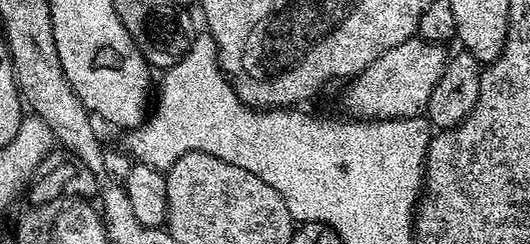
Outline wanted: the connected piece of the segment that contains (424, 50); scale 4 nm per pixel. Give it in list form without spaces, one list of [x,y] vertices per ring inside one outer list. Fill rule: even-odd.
[[[419,38],[386,50],[345,87],[349,87],[344,92],[344,108],[348,111],[345,113],[361,120],[405,120],[421,115],[427,109],[430,94],[434,94],[434,86],[438,86],[438,78],[442,78],[448,58],[445,45]]]

